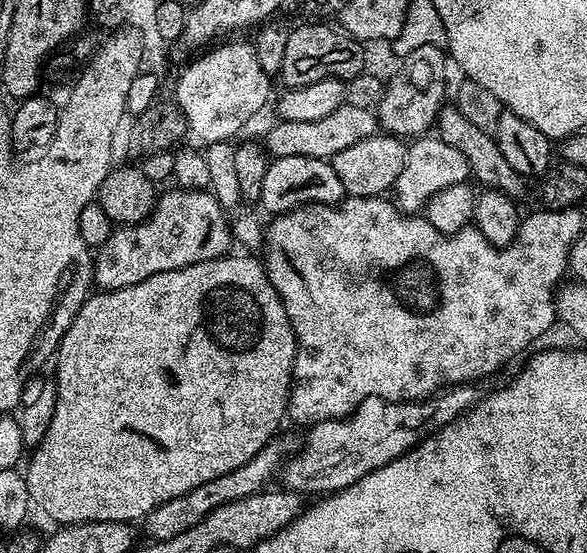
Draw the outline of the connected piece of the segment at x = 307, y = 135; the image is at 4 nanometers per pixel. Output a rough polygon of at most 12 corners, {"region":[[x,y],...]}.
{"region":[[345,103],[305,123],[279,120],[271,158],[321,161],[380,129],[375,110]]}

